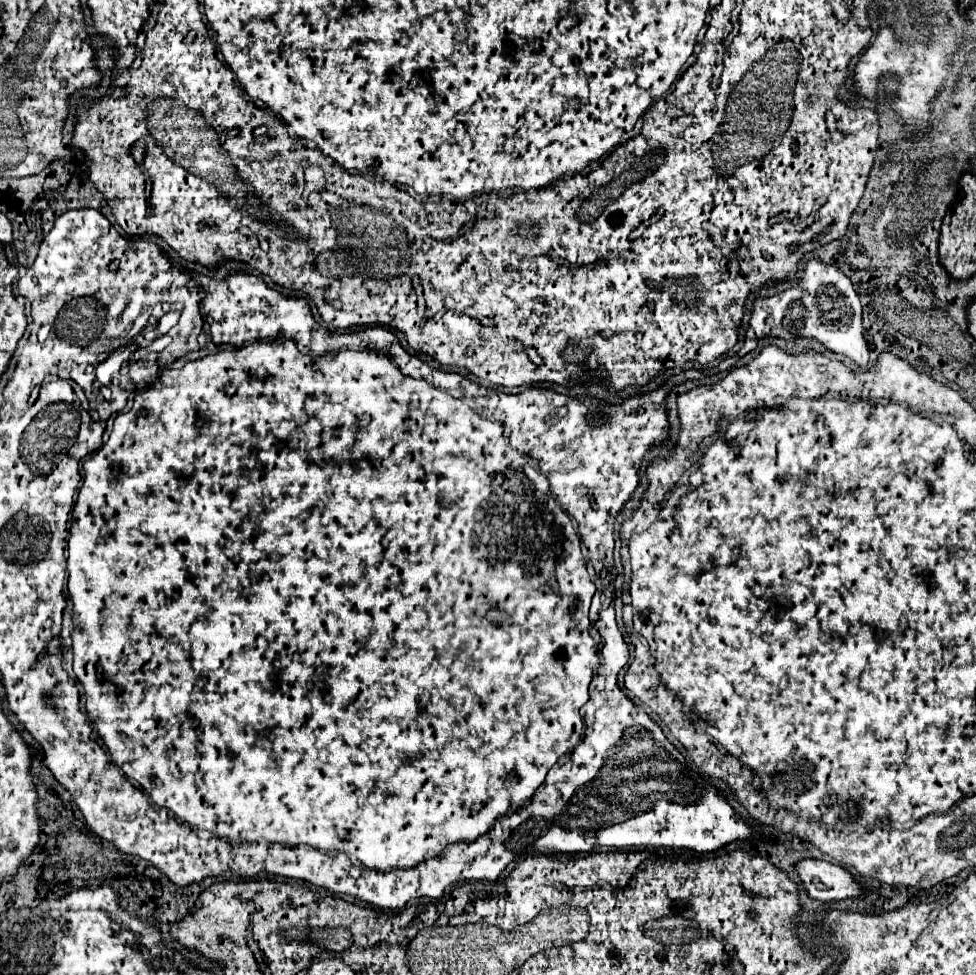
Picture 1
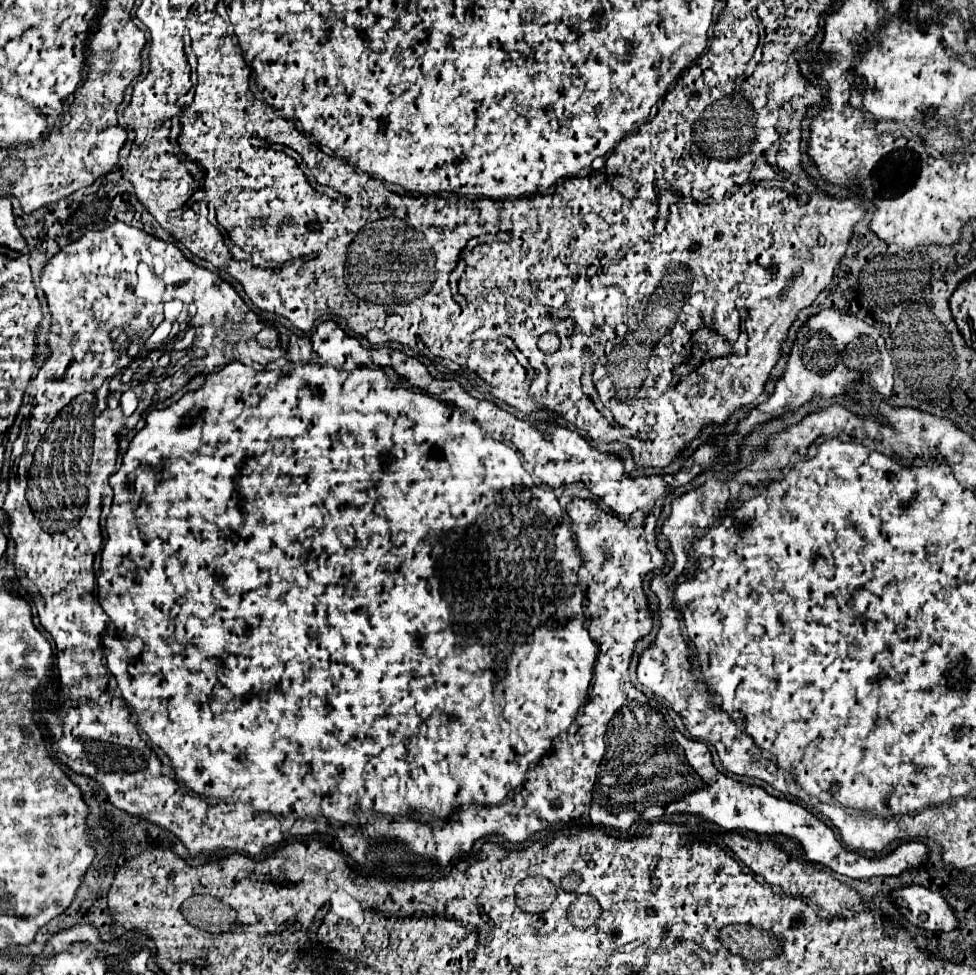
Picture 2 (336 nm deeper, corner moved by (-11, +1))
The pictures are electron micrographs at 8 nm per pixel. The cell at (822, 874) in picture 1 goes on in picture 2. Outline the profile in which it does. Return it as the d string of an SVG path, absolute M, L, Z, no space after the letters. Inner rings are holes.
M912 885L898 889L892 893L892 901L896 907L900 907L900 913L916 927L948 933L960 925L956 911L944 901L944 897L926 887Z

